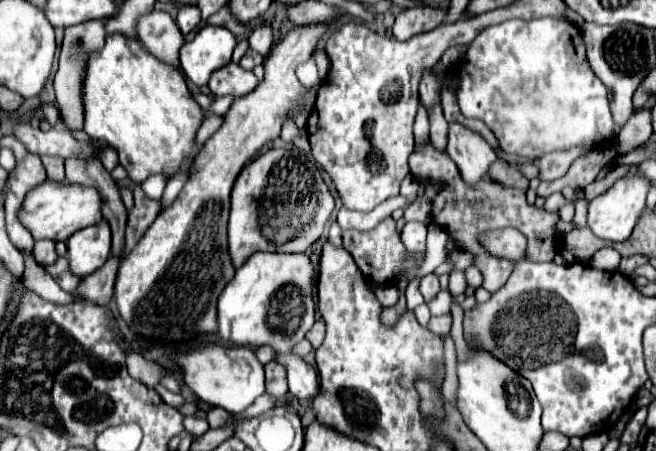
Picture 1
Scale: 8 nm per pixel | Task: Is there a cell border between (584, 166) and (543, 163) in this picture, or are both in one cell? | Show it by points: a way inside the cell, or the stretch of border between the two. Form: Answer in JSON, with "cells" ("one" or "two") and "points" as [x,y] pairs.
{"cells":"two","points":[[541,183],[560,179],[568,172],[572,162],[576,158],[585,155],[586,152]]}

